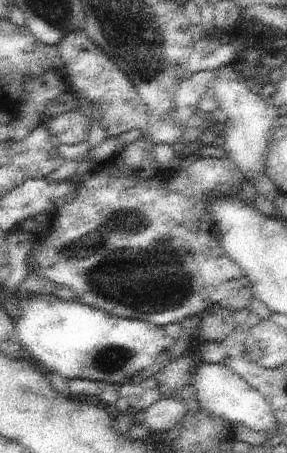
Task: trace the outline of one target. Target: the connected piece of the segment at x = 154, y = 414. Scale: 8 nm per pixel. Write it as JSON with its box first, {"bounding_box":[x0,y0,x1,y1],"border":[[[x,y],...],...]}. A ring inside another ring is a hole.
{"bounding_box":[141,395,186,434],"border":[[[162,395],[162,398],[156,404],[152,404],[145,414],[146,417],[141,423],[150,429],[151,433],[161,434],[181,424],[186,414],[186,404],[180,396],[166,398]]]}

